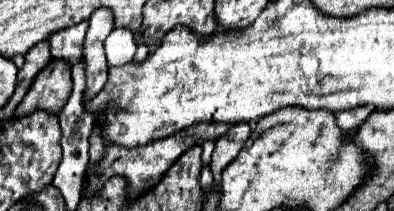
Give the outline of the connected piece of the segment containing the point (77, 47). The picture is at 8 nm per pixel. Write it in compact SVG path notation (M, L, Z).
M83 20L83 22L75 24L73 28L63 28L63 30L55 32L49 38L53 58L63 58L69 64L75 64L83 52L83 40L85 40L85 32L87 32L87 24L89 24L89 20Z

